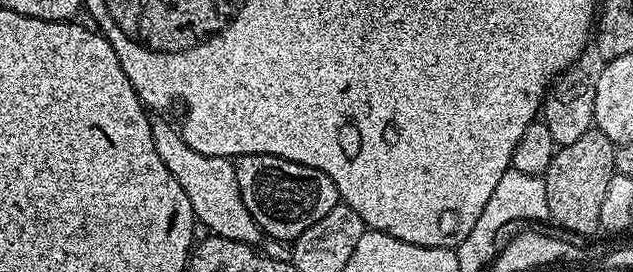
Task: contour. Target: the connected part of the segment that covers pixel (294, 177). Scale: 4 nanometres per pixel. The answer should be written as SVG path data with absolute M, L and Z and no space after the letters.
M274 155L236 156L235 177L242 203L266 236L278 235L286 241L298 239L315 221L323 221L339 205L335 181L327 173Z

